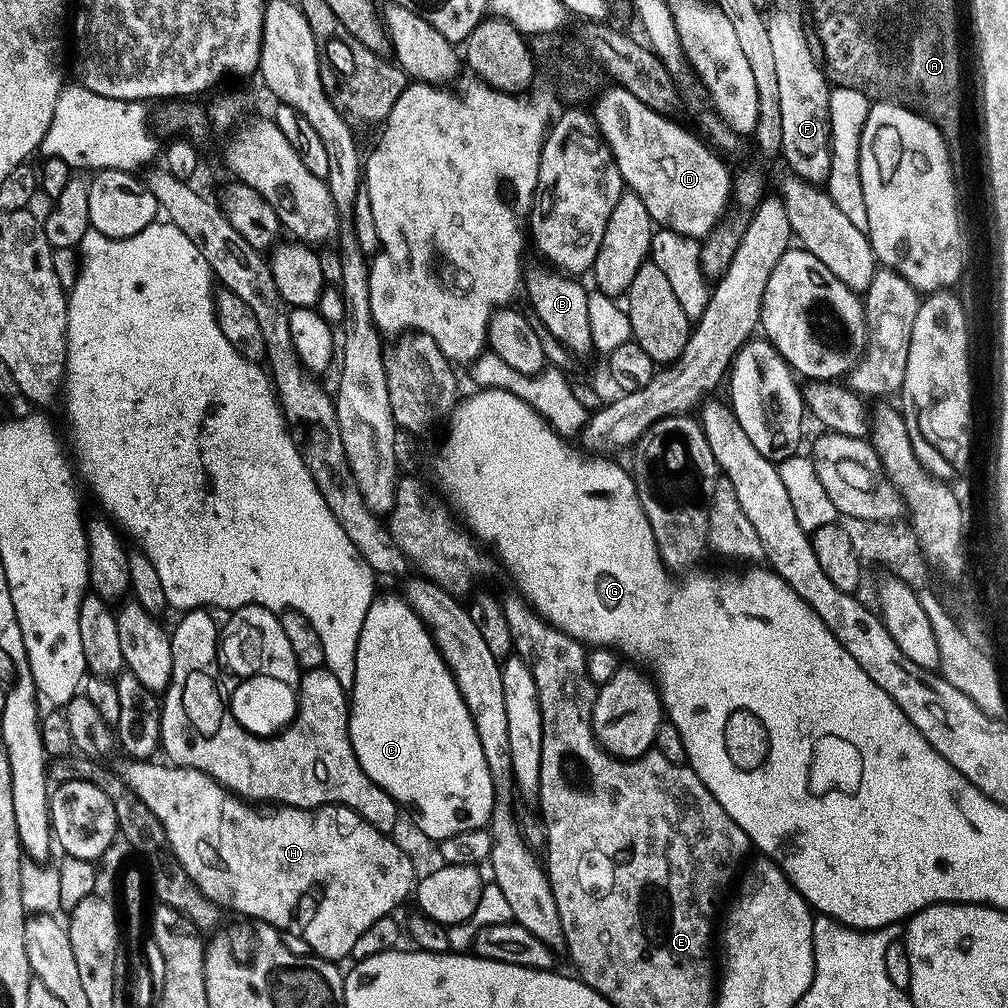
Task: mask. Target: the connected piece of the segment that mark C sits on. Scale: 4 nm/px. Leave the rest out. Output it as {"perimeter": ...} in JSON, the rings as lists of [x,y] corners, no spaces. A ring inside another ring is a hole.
{"perimeter":[[[381,595],[370,606],[370,614],[366,614],[366,626],[362,626],[362,638],[358,642],[356,661],[358,662],[358,670],[356,671],[354,686],[350,689],[352,717],[348,725],[350,726],[350,738],[354,746],[354,754],[358,754],[358,762],[362,766],[362,770],[379,788],[386,790],[386,794],[394,797],[397,804],[403,806],[407,811],[408,808],[412,811],[412,820],[416,823],[417,830],[428,840],[439,842],[446,838],[454,838],[454,834],[467,834],[469,830],[488,828],[491,825],[494,806],[496,805],[496,787],[494,786],[494,778],[490,774],[490,766],[486,766],[486,754],[482,754],[482,742],[476,729],[476,723],[458,690],[456,679],[446,666],[435,642],[432,641],[428,627],[418,618],[415,610],[399,595]]]}

